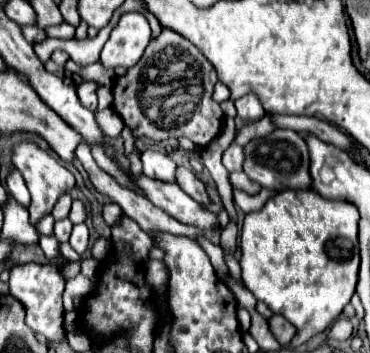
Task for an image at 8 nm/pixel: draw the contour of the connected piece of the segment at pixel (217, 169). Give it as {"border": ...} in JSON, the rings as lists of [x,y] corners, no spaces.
{"border":[[[226,118],[224,124],[222,124],[222,130],[218,134],[218,138],[214,142],[210,142],[204,150],[202,150],[202,164],[208,168],[208,172],[212,174],[216,186],[218,186],[218,192],[222,196],[222,202],[224,202],[224,208],[228,210],[230,219],[237,222],[238,216],[234,212],[234,202],[232,202],[232,184],[228,180],[230,172],[224,168],[222,164],[222,154],[224,150],[232,144],[234,140],[234,134],[236,134],[236,126],[234,126],[234,118]]]}

